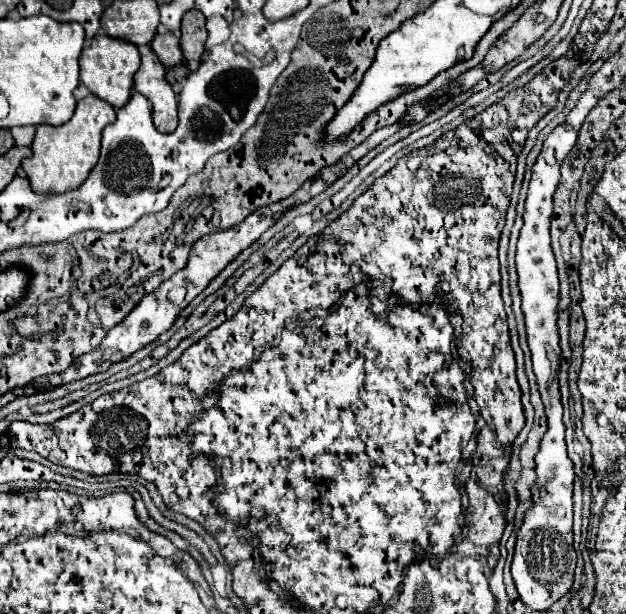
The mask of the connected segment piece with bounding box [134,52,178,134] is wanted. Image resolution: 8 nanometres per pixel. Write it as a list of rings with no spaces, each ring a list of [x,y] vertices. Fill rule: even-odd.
[[[154,52],[142,56],[142,66],[134,76],[134,90],[152,102],[154,126],[164,134],[174,132],[178,126],[176,96],[166,82],[164,66]]]

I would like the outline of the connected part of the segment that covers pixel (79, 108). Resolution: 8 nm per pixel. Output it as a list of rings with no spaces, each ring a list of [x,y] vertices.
[[[90,94],[76,104],[76,112],[70,122],[62,126],[38,126],[32,140],[32,158],[22,160],[22,168],[30,180],[30,186],[38,194],[62,194],[74,188],[80,188],[88,178],[90,170],[100,156],[100,138],[102,130],[116,120],[114,108]]]

